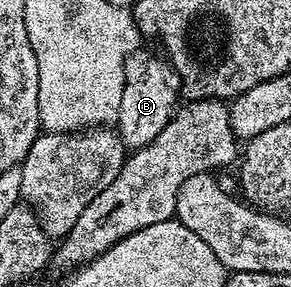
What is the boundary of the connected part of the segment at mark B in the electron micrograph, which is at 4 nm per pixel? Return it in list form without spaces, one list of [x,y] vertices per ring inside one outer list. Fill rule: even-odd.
[[[146,48],[134,50],[126,57],[127,84],[122,90],[115,130],[128,151],[140,150],[154,140],[175,113],[181,96],[182,82],[178,72],[164,57],[153,56]]]

